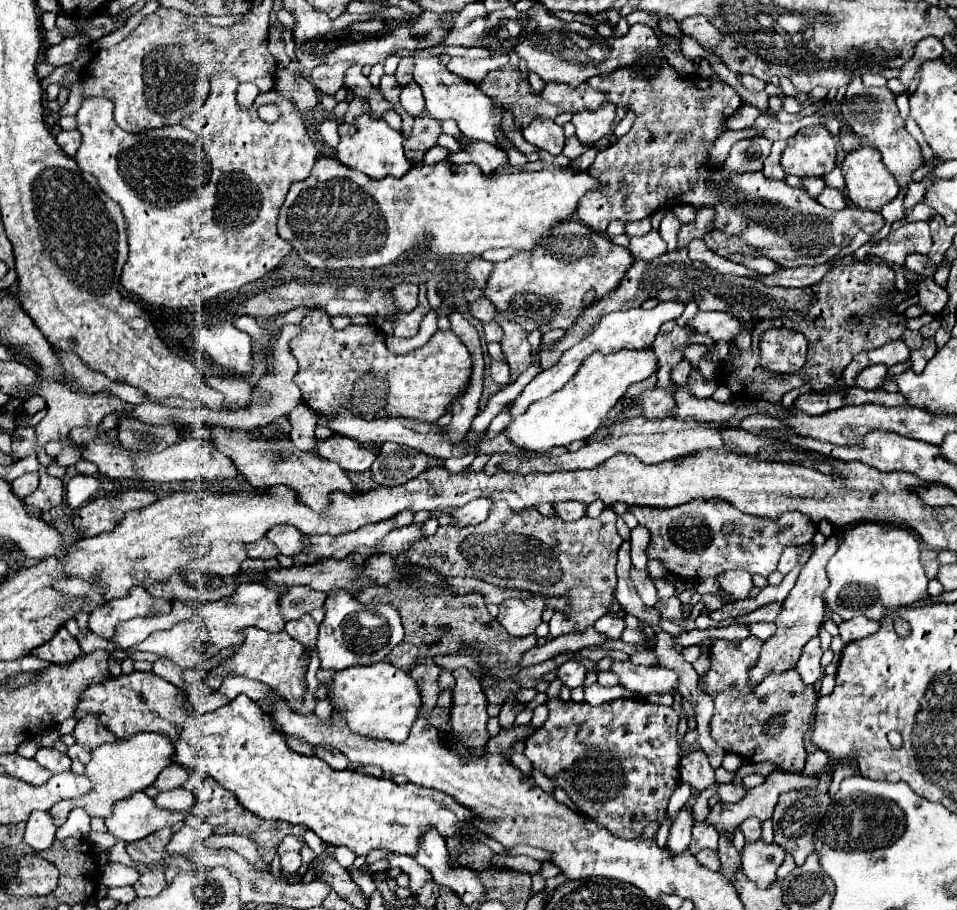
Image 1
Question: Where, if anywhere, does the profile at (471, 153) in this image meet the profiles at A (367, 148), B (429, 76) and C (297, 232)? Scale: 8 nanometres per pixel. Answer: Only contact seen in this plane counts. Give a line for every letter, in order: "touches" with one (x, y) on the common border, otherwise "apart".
A: apart
B: touches (482, 141)
C: touches (477, 166)

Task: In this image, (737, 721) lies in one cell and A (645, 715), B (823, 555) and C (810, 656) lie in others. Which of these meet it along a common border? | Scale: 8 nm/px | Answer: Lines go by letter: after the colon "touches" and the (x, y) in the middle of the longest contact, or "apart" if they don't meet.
A: apart
B: touches (768, 675)
C: touches (802, 679)

